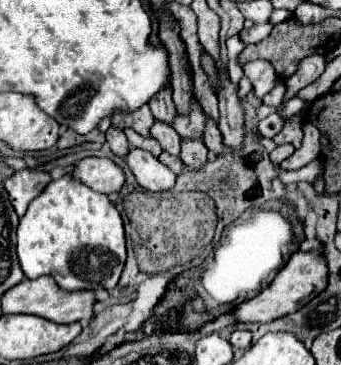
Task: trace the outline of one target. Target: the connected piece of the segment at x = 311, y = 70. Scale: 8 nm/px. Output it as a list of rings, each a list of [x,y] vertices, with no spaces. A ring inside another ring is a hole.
[[[311,55],[311,57],[305,57],[305,59],[299,63],[297,71],[295,71],[289,79],[285,79],[287,91],[285,91],[283,103],[277,107],[277,113],[283,117],[283,111],[281,111],[283,105],[285,105],[289,99],[293,99],[303,87],[307,87],[307,85],[311,85],[313,81],[317,81],[319,75],[321,75],[323,71],[325,71],[323,55]]]

